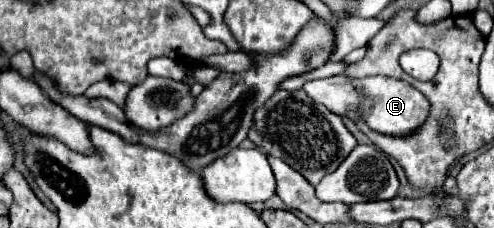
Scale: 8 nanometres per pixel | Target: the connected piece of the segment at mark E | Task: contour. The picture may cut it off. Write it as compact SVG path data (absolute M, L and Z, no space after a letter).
M332 76L309 80L307 82L307 94L327 106L335 114L347 114L351 120L365 120L369 128L389 134L389 136L403 136L411 134L415 128L419 128L427 114L429 114L429 102L427 98L415 90L411 84L387 76L369 76L363 80L351 80L345 76Z

